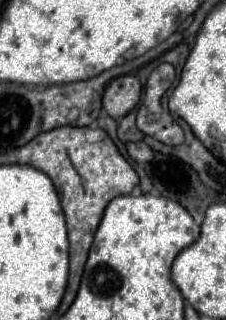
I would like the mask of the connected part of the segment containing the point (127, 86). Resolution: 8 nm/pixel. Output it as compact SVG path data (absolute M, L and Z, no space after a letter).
M134 75L116 77L108 83L102 95L102 105L110 117L120 119L138 103L140 91L142 91L140 81Z

